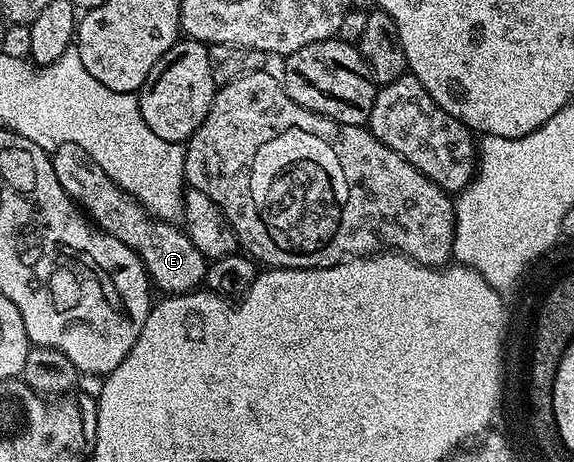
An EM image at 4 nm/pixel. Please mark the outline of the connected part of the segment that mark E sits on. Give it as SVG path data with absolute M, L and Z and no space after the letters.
M60 144L53 149L52 159L56 178L60 178L60 186L64 186L64 190L74 199L74 203L94 221L97 228L112 234L112 238L124 242L124 246L131 248L142 259L151 285L157 291L159 288L162 294L193 292L205 281L207 258L204 254L200 254L200 250L196 250L196 246L192 246L192 242L186 237L185 231L177 223L169 220L155 220L142 207L139 200L133 200L125 190L116 186L116 182L112 182L112 178L108 178L108 174L104 174L104 170L100 170L100 166L96 166L96 162L90 157L88 150L84 150L78 144Z

